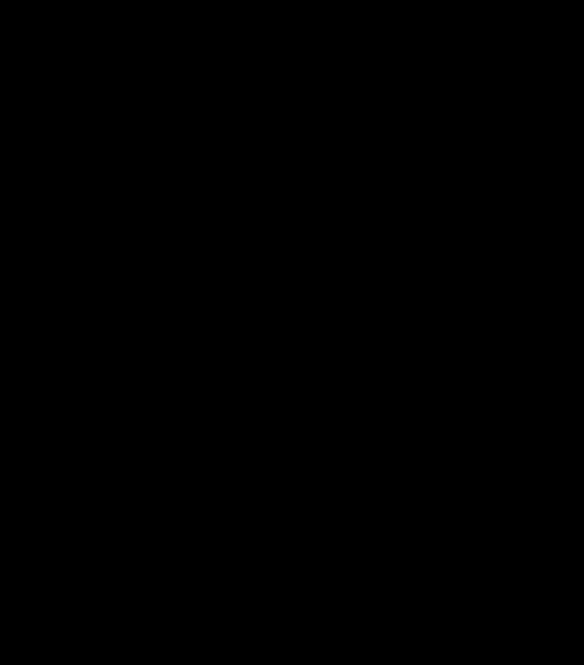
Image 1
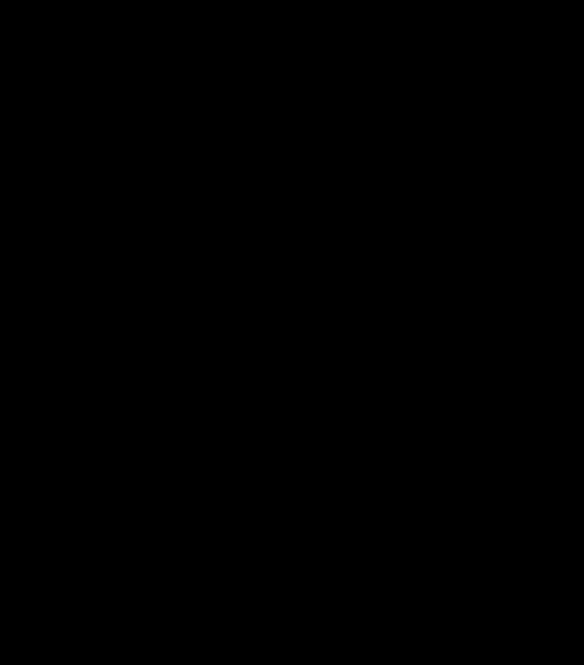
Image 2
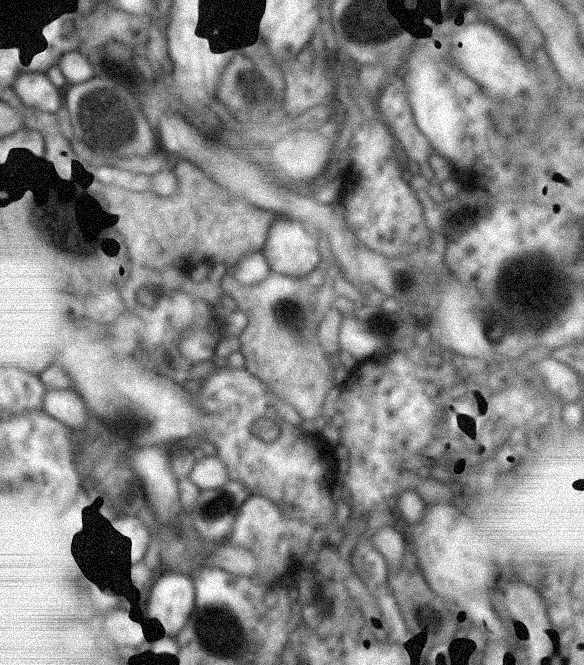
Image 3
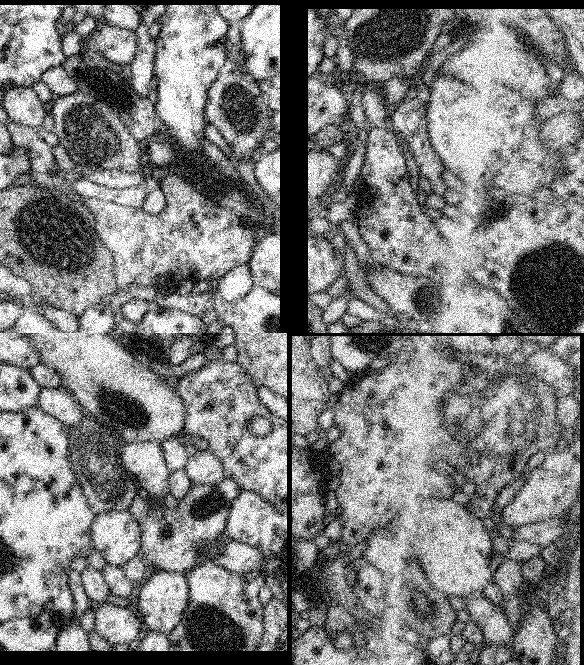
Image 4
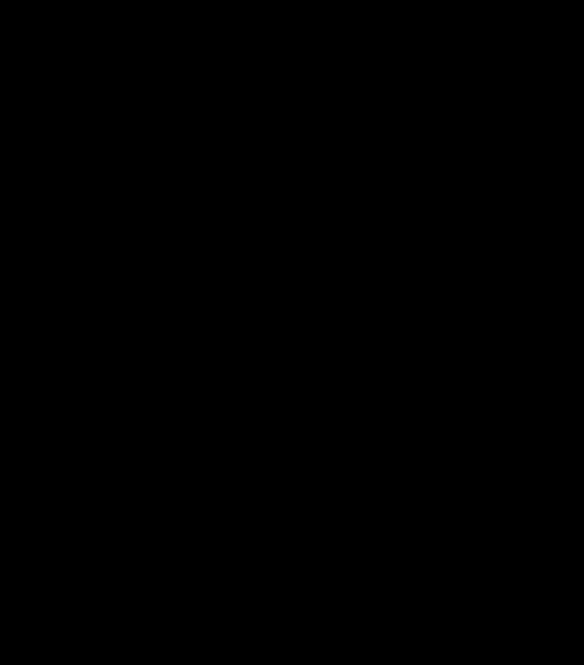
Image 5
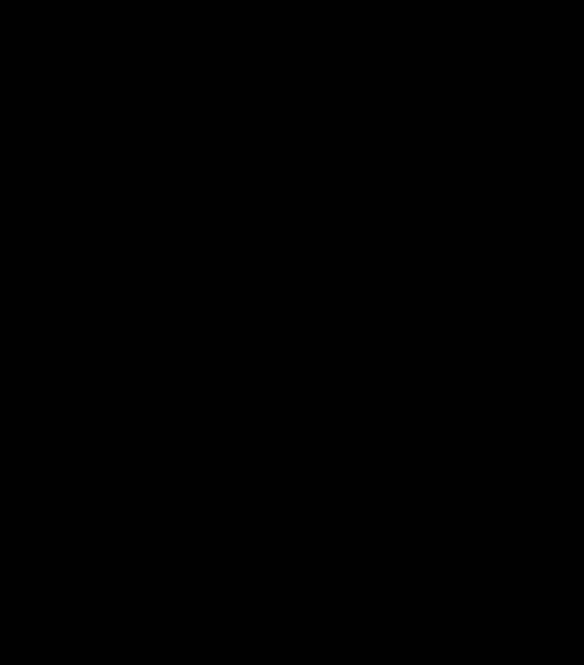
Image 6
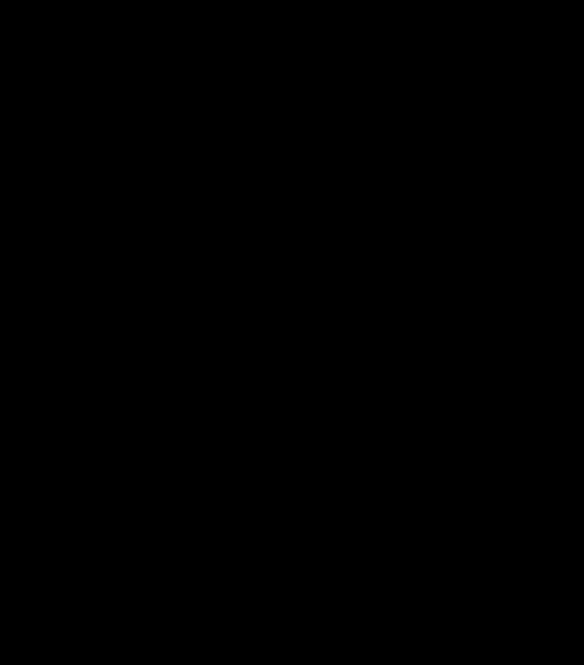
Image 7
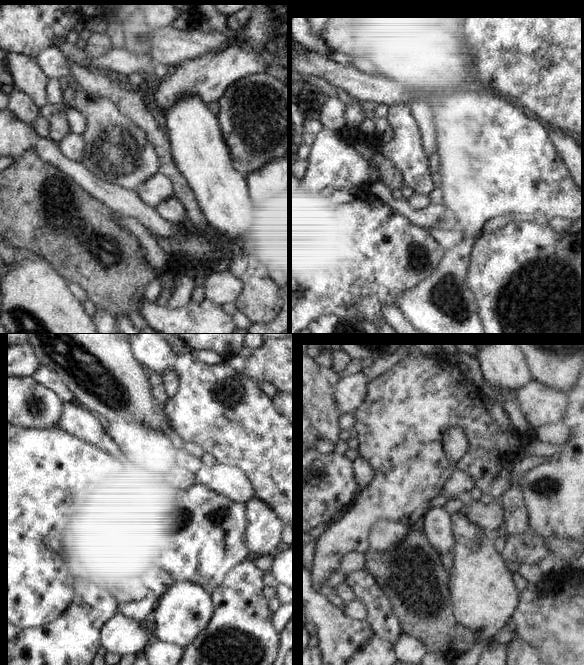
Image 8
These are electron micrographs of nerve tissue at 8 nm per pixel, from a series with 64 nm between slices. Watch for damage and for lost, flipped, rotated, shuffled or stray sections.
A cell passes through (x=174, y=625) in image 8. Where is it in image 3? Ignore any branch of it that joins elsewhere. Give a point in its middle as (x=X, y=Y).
(x=173, y=599)

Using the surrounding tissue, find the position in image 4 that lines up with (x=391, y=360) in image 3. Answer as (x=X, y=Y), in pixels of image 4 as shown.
(x=385, y=373)

